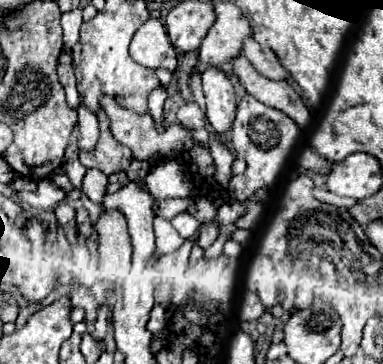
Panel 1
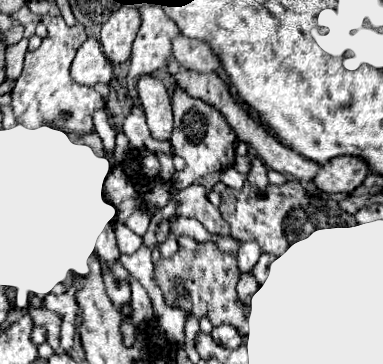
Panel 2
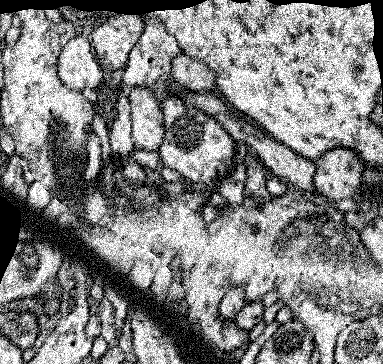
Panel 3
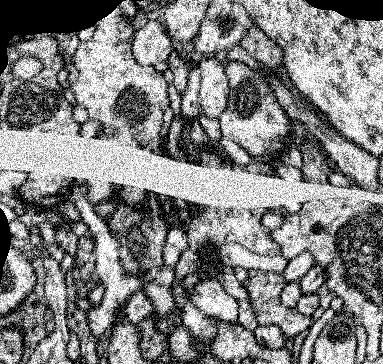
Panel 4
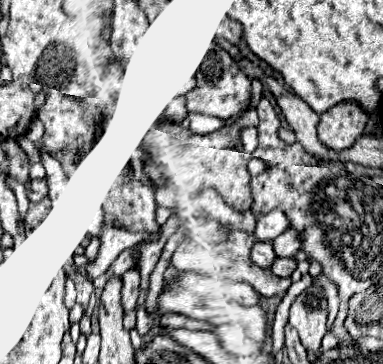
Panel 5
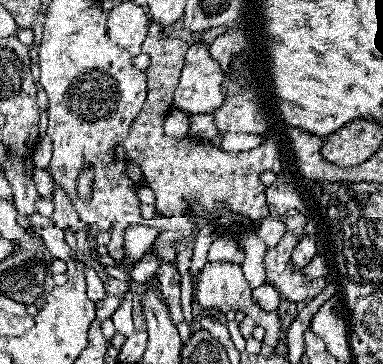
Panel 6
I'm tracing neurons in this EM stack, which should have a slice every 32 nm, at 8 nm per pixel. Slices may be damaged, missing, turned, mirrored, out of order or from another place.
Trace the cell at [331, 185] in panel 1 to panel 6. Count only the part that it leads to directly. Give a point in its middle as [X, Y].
[355, 144]

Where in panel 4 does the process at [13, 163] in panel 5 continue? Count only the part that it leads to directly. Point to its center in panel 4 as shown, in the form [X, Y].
[66, 240]

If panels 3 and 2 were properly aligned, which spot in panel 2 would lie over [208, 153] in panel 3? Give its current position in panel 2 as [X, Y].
[211, 144]

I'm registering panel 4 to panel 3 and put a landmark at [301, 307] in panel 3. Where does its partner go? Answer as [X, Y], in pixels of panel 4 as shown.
[349, 299]

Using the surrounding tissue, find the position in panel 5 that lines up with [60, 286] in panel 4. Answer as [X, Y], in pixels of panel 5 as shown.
[18, 219]

